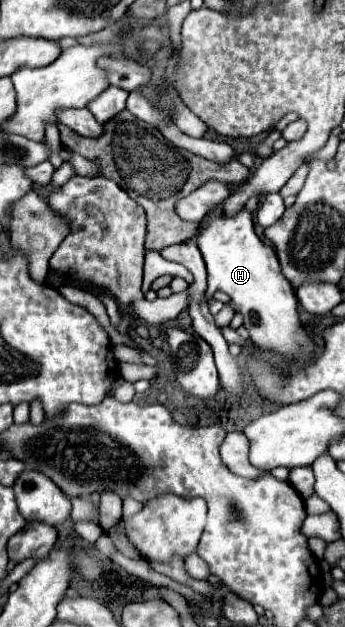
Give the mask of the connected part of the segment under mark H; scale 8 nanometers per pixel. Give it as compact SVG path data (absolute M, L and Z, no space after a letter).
M214 206L202 224L198 234L198 248L204 256L208 268L208 290L210 300L214 292L226 292L236 310L244 316L244 326L250 332L250 340L256 346L276 350L284 356L296 360L306 360L314 348L314 342L302 330L296 312L296 294L290 282L286 282L276 252L266 246L254 232L252 212L248 208L238 210L238 214L226 214L220 206Z

